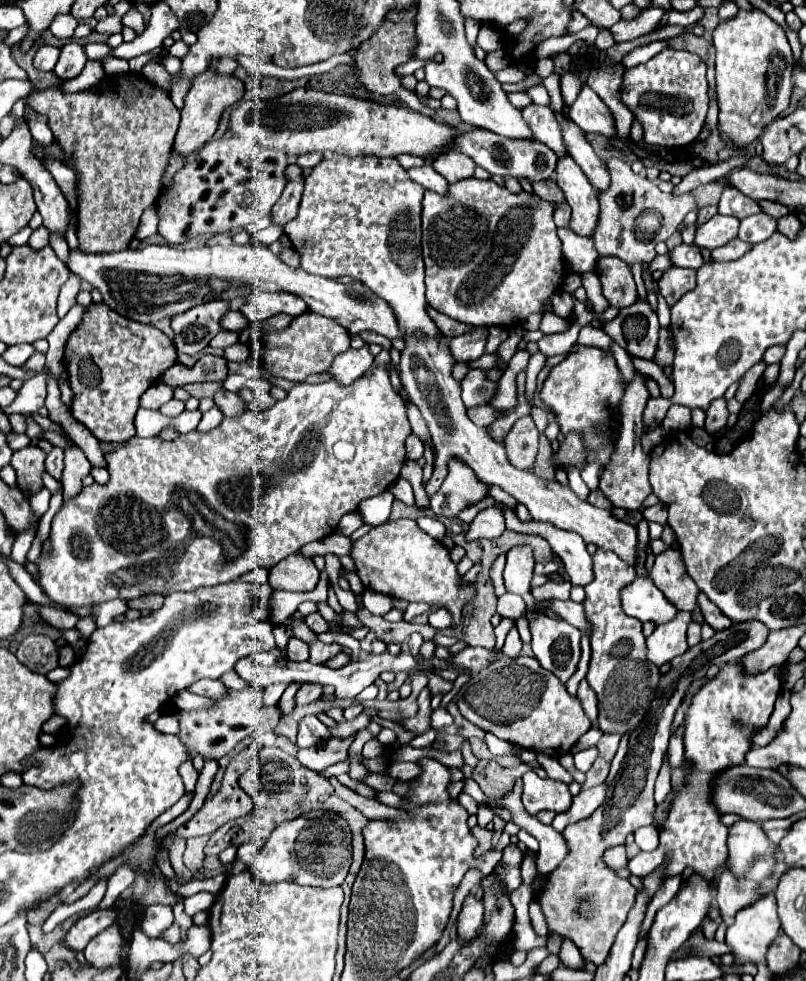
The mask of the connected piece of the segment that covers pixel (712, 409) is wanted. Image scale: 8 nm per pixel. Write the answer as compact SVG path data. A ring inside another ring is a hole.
M725 398L713 400L711 406L709 406L709 410L707 410L705 430L707 430L707 432L717 432L717 430L721 430L721 428L727 424L727 418L729 418L727 400L725 400Z

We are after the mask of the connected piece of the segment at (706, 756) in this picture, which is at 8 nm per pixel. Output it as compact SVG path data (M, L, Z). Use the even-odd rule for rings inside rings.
M729 664L721 668L721 672L711 678L693 698L691 704L685 710L685 732L683 732L683 742L685 742L685 760L689 762L689 772L677 790L677 796L671 802L667 820L659 826L659 846L653 852L639 852L629 860L629 872L633 876L645 878L653 874L655 870L663 868L663 878L679 876L683 870L689 866L693 868L695 874L699 874L705 880L715 880L717 870L725 866L727 862L727 834L729 828L721 822L721 814L713 804L713 788L715 788L715 776L719 776L723 770L731 766L743 766L745 764L745 754L751 748L751 740L757 734L759 728L763 728L773 712L773 704L781 692L781 678L779 678L779 668L771 668L759 676L743 676L739 672L739 664Z

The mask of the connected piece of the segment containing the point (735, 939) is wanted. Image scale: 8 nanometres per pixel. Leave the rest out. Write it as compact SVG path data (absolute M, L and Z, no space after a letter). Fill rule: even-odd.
M771 894L735 916L735 922L727 928L727 944L739 958L739 964L763 964L779 928L777 900Z

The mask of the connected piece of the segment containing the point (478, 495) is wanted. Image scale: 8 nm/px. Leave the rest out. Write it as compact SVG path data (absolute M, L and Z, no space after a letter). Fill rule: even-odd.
M461 460L449 462L449 474L441 488L431 496L431 510L435 516L457 516L461 510L477 504L487 496L487 486L477 480L475 472Z

